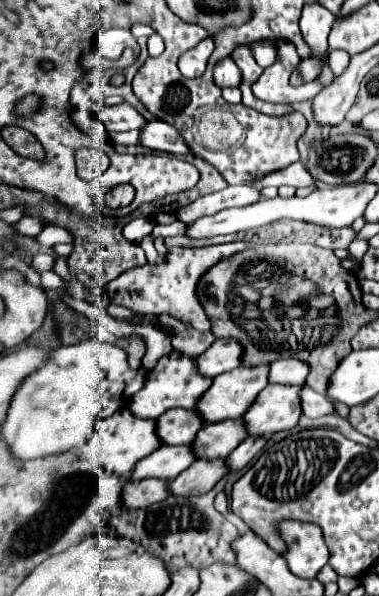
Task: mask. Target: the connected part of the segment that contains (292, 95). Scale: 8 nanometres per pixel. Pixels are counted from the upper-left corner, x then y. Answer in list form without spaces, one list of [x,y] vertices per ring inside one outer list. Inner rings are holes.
[[[277,39],[277,59],[271,67],[263,71],[257,83],[253,83],[253,93],[257,99],[269,101],[269,103],[295,103],[315,97],[323,87],[317,81],[305,83],[301,87],[291,87],[289,77],[293,73],[293,67],[299,63],[297,47],[291,41]]]

